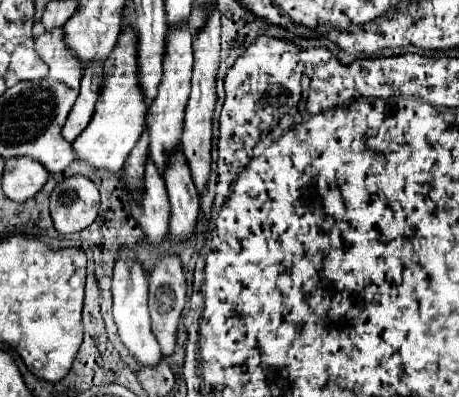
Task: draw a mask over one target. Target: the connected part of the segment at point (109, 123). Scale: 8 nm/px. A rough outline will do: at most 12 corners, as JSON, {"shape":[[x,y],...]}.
{"shape":[[121,30],[105,62],[77,160],[111,172],[145,130],[137,34]]}

